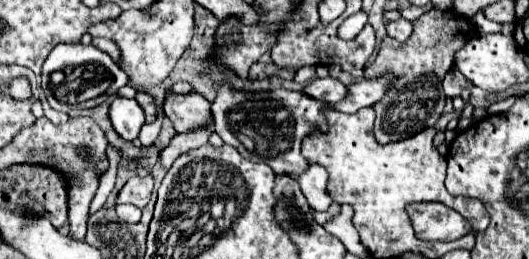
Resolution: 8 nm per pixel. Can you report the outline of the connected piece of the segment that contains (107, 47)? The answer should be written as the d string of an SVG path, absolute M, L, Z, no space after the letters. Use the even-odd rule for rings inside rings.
M94 38L92 44L94 44L96 48L100 48L102 52L110 54L110 56L114 58L114 62L120 64L120 50L118 50L118 46L116 46L114 42L110 42L110 40L102 40L102 38Z

